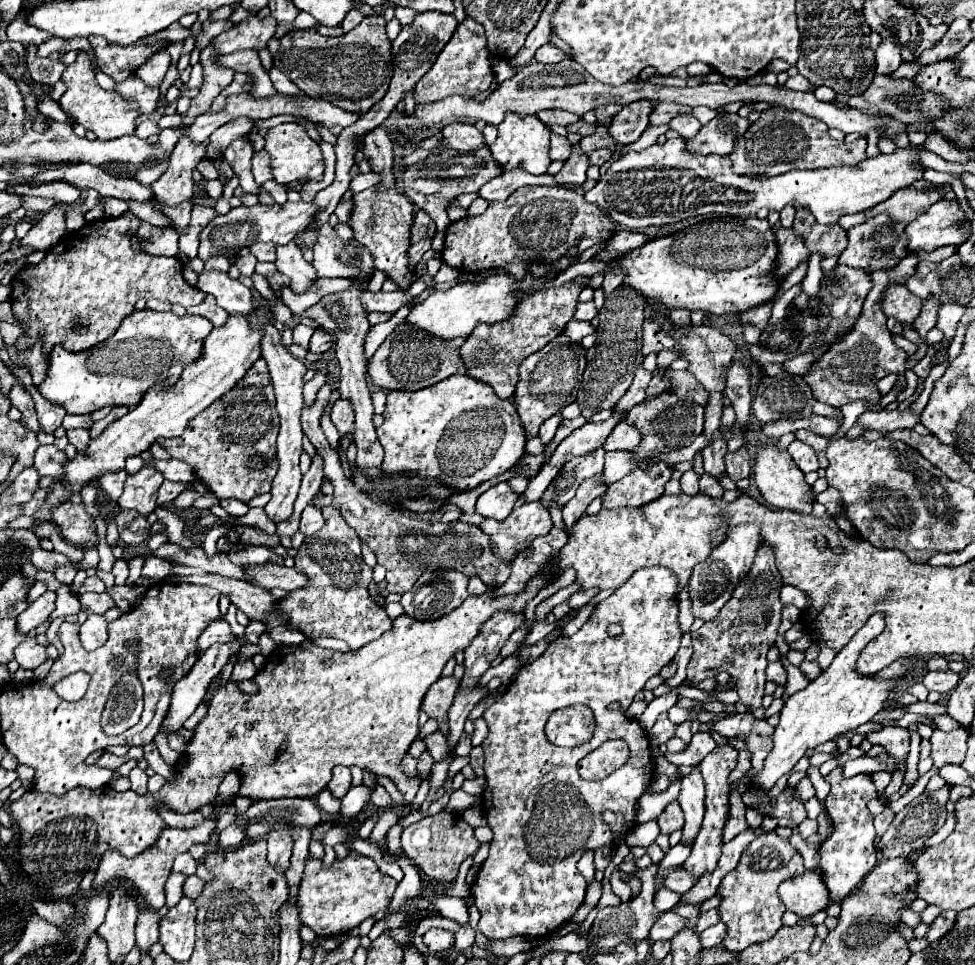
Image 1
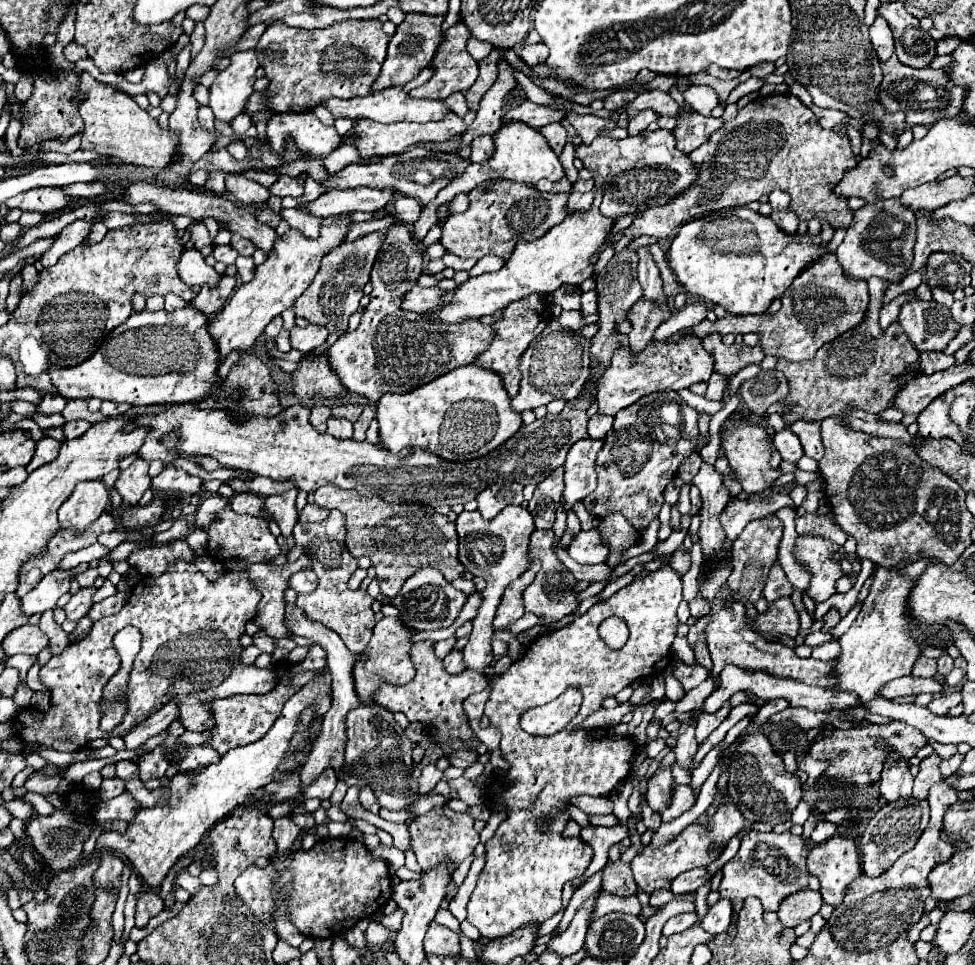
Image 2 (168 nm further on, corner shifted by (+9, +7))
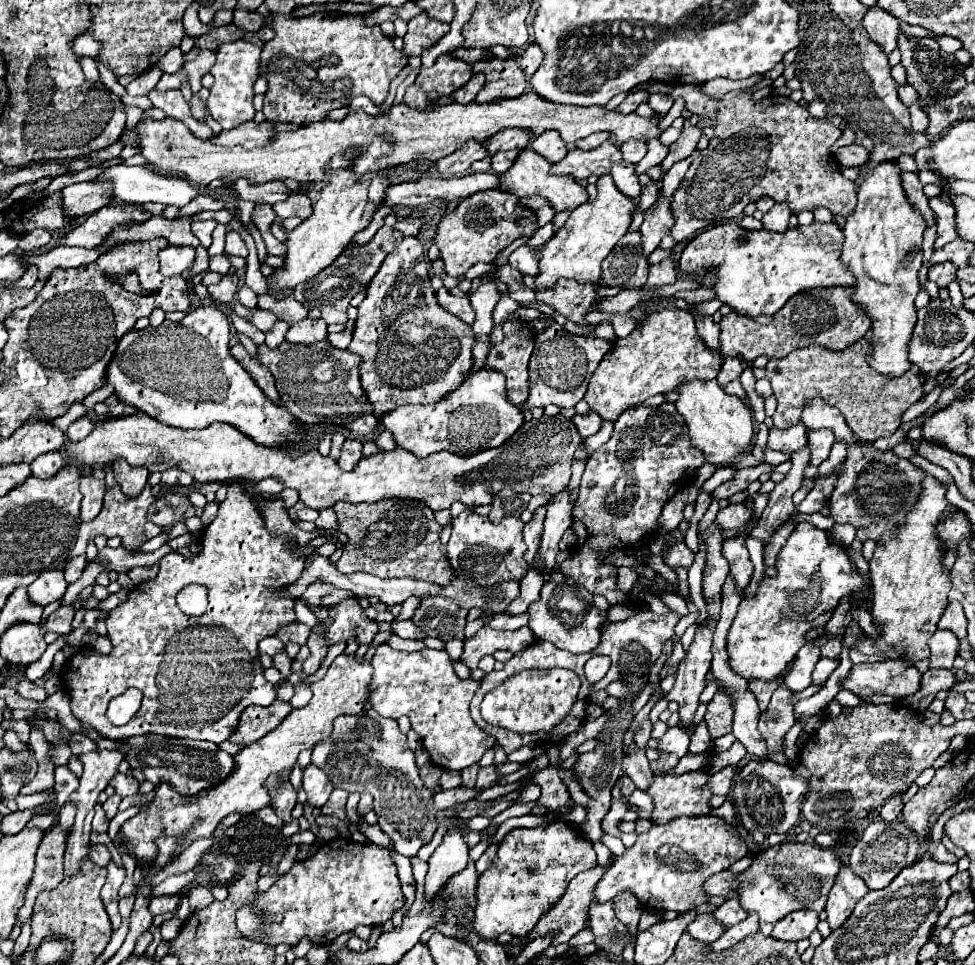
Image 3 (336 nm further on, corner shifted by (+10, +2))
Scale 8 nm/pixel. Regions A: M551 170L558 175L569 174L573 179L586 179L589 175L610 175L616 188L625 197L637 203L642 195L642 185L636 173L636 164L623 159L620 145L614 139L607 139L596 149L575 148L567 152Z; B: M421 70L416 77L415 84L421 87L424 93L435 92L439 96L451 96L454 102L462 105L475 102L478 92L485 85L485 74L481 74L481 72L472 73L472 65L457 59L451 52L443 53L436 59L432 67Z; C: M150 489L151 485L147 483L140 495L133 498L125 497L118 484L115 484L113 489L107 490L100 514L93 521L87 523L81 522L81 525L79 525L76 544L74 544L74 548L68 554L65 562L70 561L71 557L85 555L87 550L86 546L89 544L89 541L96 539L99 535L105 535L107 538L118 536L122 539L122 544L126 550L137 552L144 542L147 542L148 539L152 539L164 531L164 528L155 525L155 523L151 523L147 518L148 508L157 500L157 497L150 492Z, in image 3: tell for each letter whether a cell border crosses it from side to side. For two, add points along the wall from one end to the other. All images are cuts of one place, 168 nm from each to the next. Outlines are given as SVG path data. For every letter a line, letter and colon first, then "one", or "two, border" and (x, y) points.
A: one
B: two, border (474, 75), (462, 86), (450, 95)
C: one

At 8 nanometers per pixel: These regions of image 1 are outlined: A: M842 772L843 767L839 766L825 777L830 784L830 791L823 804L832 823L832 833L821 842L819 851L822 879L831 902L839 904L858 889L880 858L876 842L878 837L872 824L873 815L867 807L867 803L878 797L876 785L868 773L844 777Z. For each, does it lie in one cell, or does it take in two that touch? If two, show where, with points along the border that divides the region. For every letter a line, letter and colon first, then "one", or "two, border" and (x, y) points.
A: one

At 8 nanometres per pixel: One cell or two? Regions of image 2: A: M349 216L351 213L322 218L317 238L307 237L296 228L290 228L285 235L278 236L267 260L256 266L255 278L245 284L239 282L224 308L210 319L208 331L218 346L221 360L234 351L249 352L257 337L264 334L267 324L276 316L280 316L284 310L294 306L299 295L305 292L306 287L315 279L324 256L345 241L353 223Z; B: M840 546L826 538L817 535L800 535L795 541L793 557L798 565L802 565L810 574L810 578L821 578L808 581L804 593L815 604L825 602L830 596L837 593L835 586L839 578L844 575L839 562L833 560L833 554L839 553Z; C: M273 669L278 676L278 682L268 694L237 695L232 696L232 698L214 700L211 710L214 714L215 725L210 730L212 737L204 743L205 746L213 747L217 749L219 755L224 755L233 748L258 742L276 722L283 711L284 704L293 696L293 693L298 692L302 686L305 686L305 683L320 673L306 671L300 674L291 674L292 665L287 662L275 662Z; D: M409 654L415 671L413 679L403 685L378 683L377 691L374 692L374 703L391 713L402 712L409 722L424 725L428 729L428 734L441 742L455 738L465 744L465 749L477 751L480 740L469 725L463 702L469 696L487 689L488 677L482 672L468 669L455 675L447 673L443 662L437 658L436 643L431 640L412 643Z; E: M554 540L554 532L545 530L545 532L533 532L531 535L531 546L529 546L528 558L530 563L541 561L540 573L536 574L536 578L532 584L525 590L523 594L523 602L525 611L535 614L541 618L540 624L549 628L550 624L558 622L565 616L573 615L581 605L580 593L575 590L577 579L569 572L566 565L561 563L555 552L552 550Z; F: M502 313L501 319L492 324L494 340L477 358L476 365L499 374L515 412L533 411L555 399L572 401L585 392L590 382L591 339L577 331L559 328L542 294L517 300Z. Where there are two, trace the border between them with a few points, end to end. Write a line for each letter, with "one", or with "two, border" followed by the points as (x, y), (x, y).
A: one
B: one
C: one
D: one
E: one
F: two, border (552, 321), (530, 342), (519, 358), (521, 375), (519, 388), (510, 399)

